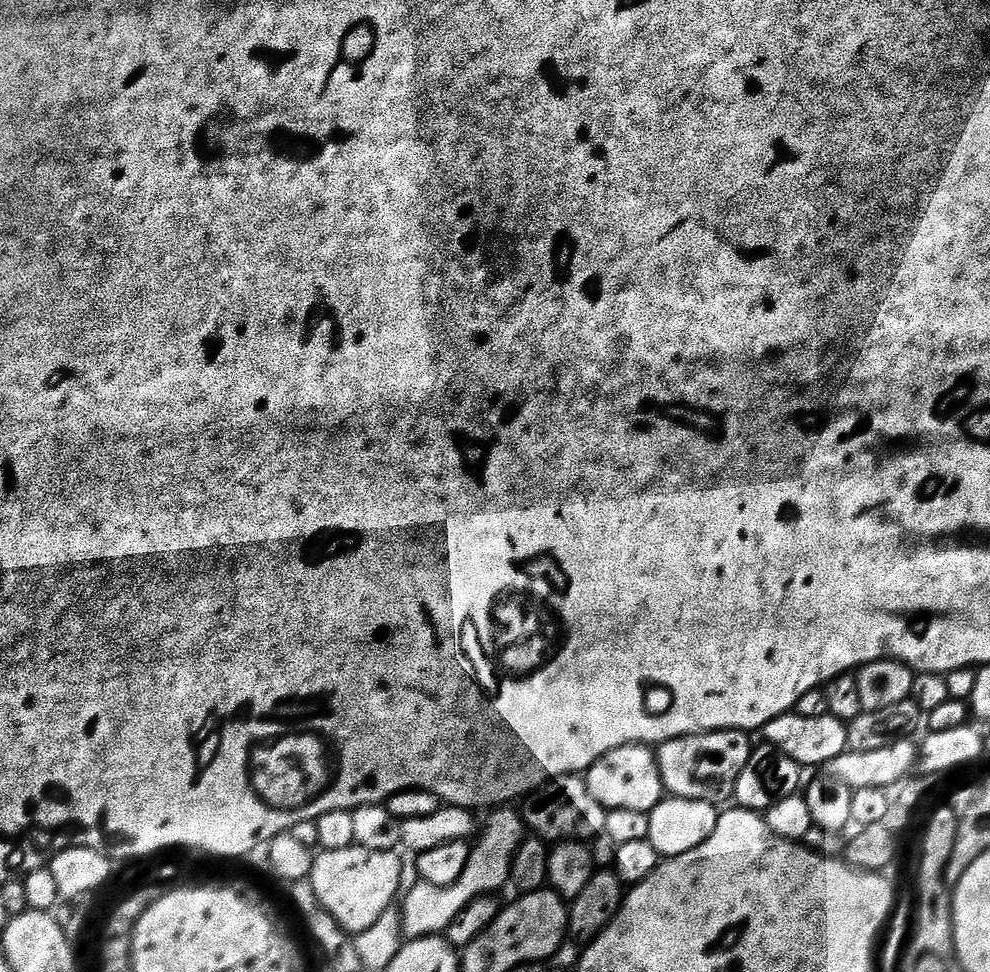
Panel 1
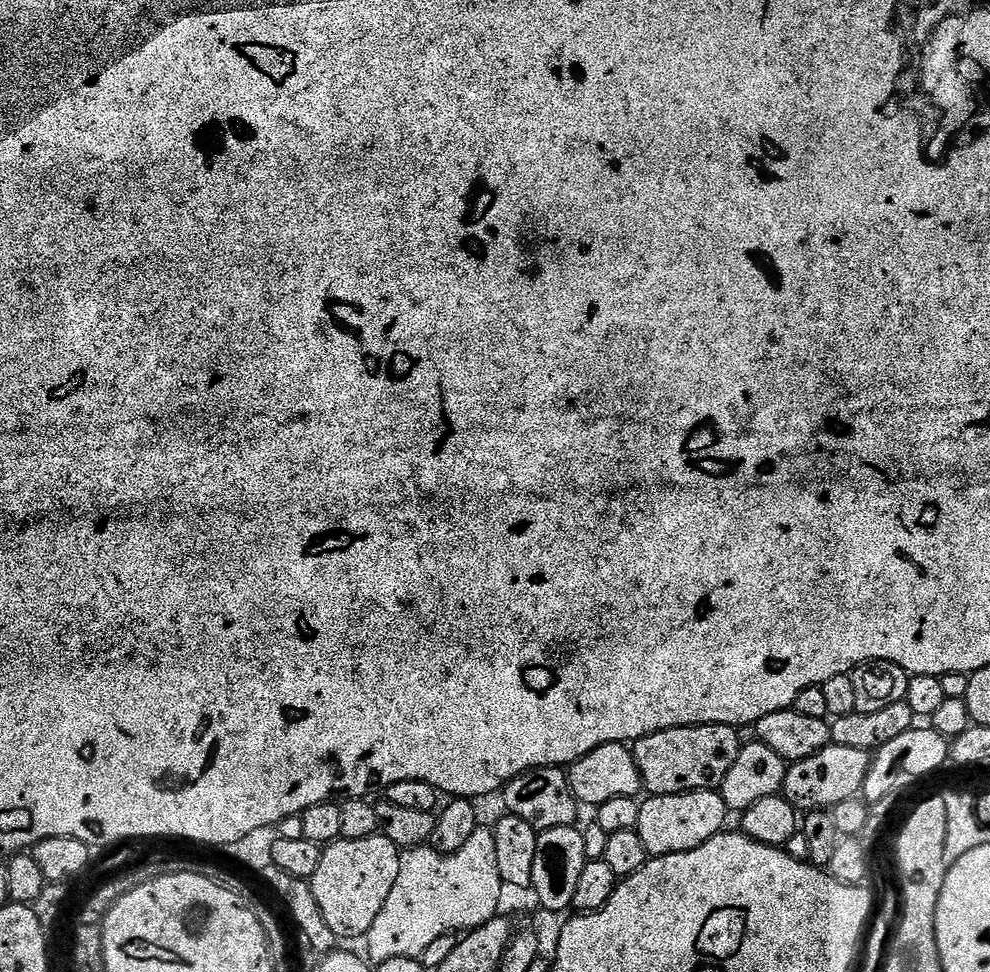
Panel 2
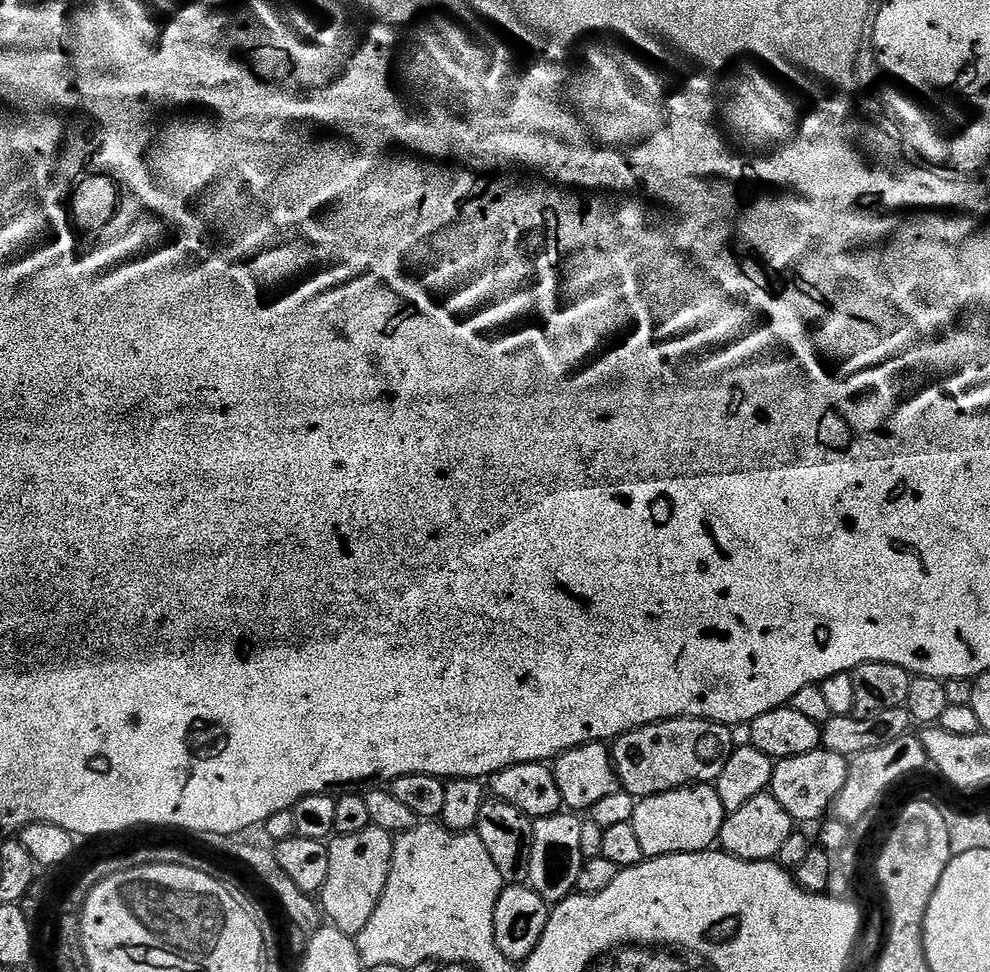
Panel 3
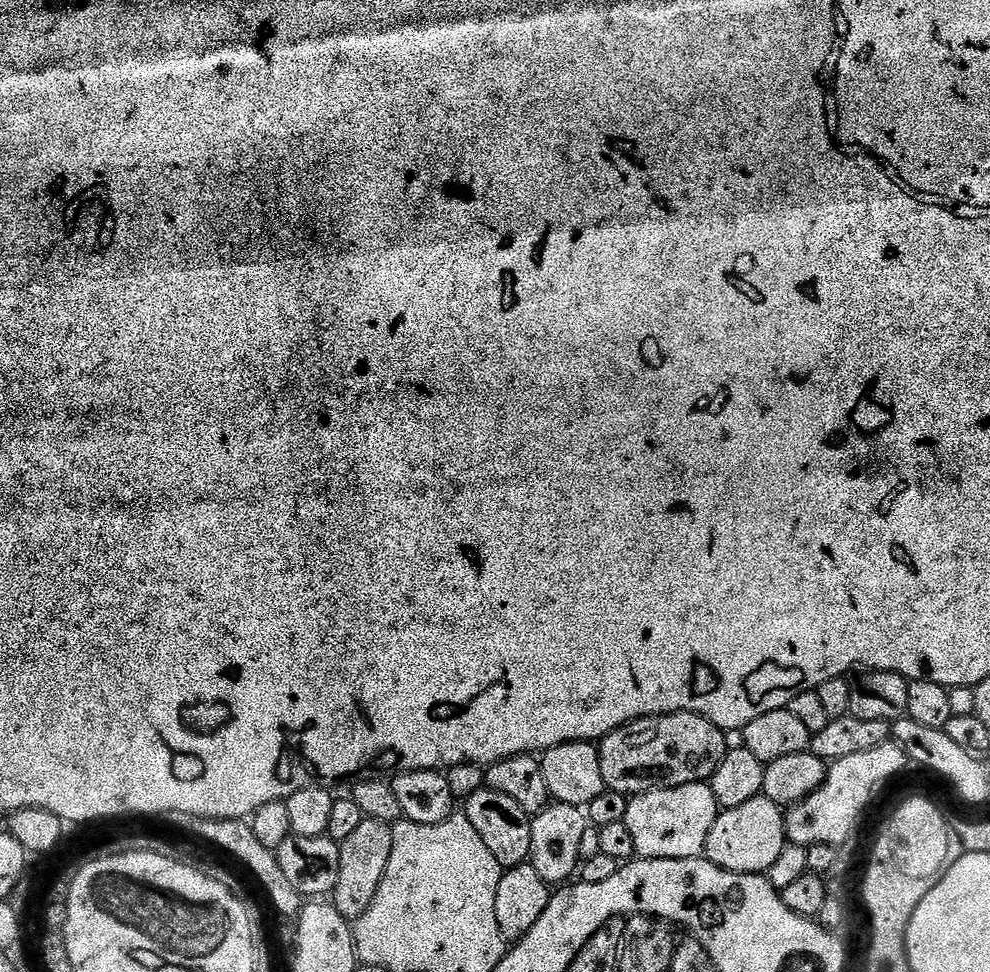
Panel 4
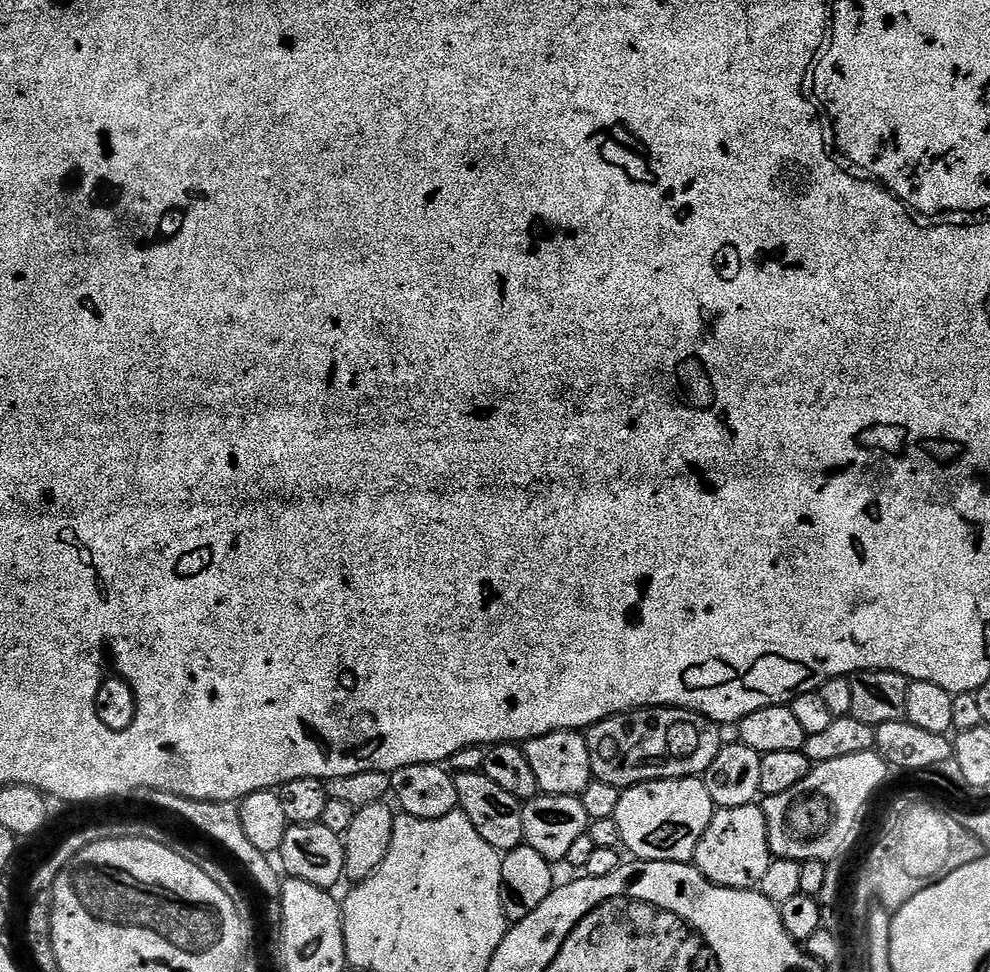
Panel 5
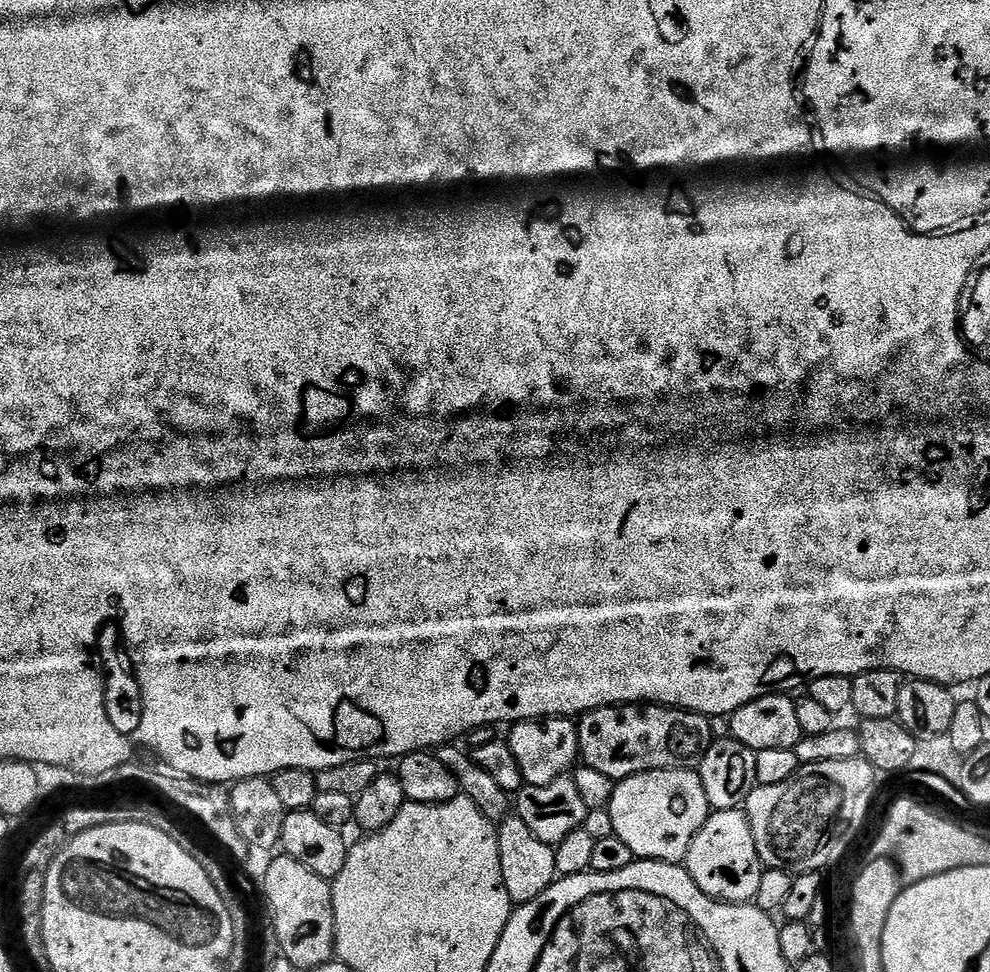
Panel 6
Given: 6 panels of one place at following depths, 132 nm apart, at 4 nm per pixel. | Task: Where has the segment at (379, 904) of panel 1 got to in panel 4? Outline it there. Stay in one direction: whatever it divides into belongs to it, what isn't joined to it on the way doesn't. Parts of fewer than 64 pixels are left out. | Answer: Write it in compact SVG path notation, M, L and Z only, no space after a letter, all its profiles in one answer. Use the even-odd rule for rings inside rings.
M364 819L358 831L350 834L350 838L339 841L340 861L338 862L338 882L336 889L330 893L331 903L336 905L338 914L349 922L360 919L366 910L370 910L370 902L374 902L374 894L378 894L378 886L382 886L382 874L386 874L386 862L390 862L390 850L392 849L392 825L383 824L377 820Z

